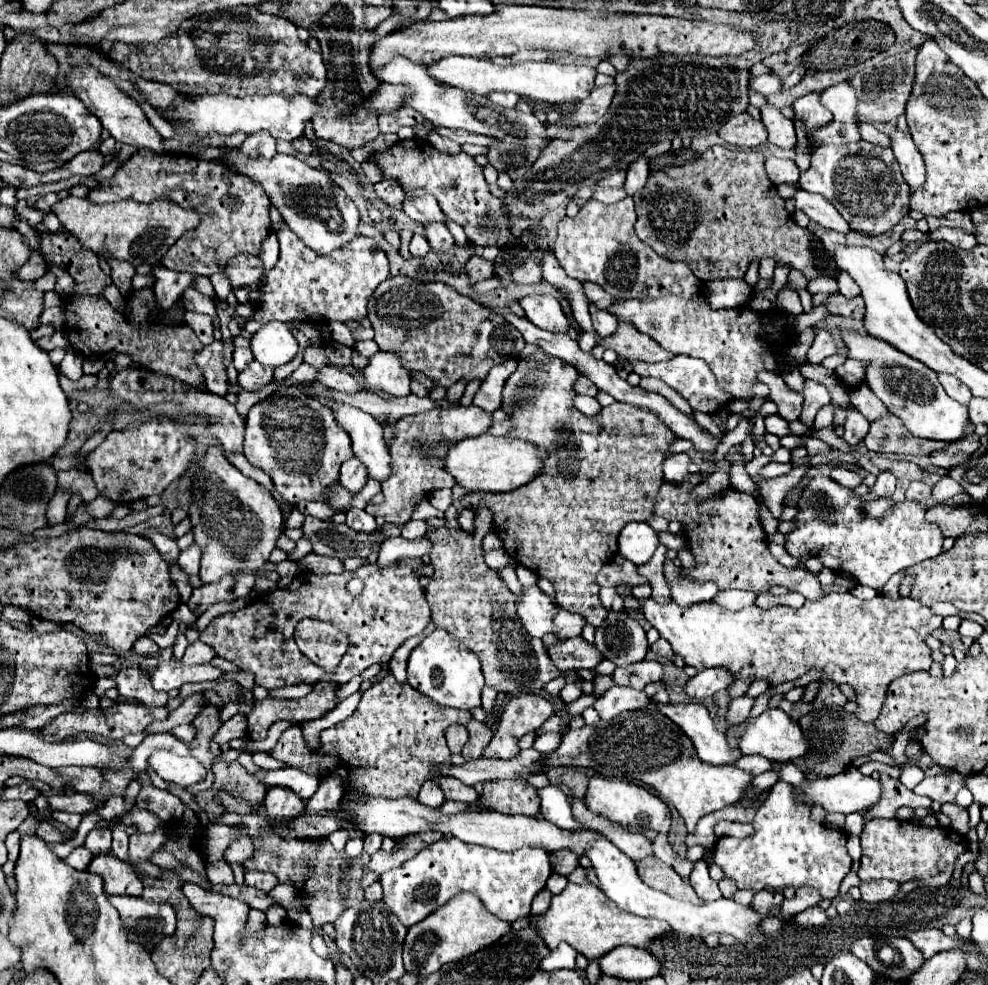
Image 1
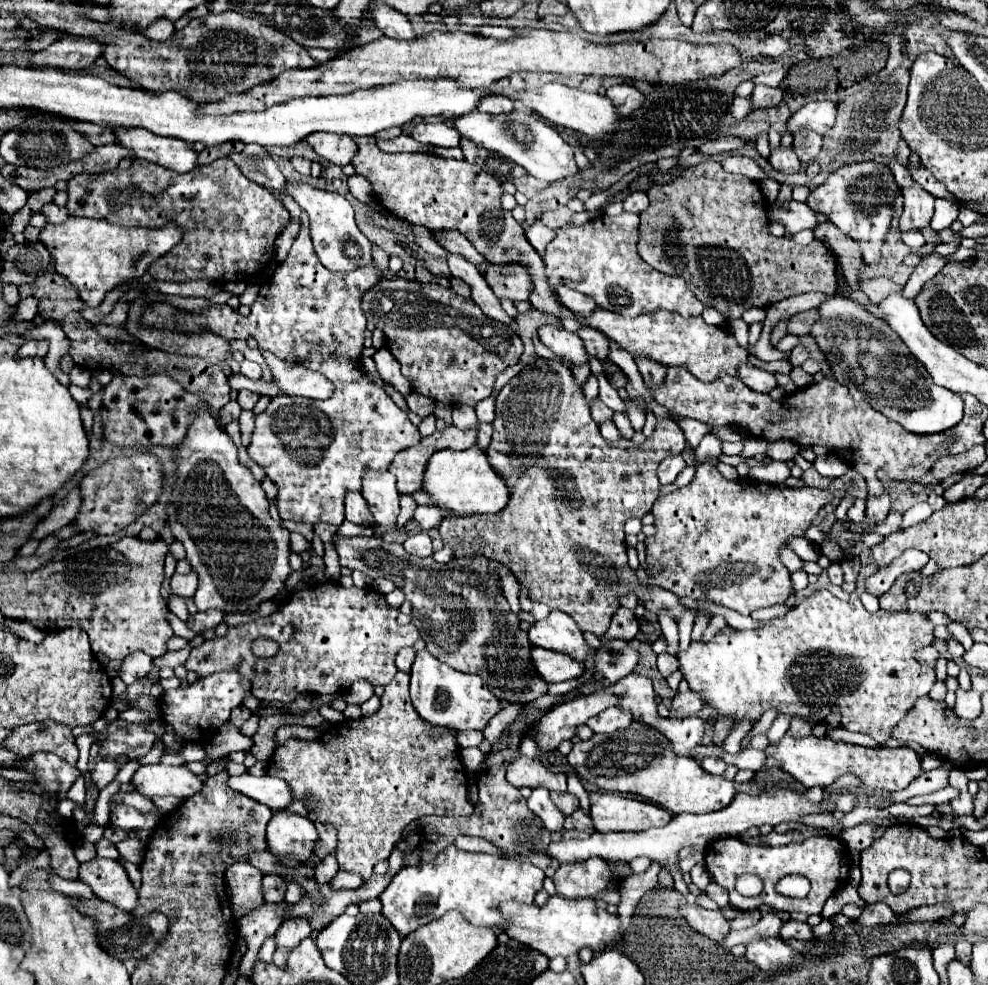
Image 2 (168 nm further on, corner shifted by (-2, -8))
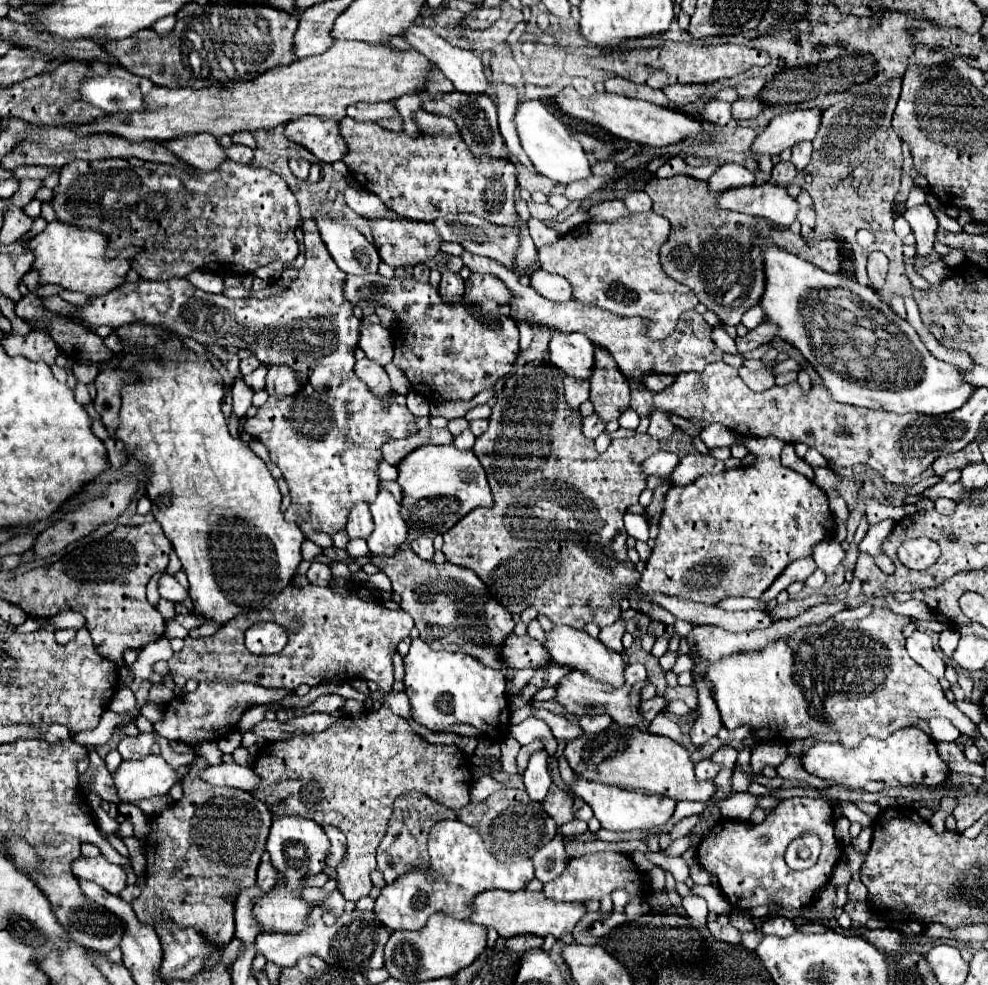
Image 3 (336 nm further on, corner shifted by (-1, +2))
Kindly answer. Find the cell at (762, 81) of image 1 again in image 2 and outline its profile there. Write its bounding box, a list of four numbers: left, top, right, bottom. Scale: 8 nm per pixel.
[731,97,753,119]

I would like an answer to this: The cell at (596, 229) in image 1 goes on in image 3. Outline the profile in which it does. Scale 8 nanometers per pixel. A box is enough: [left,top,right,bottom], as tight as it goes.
[538,211,698,339]

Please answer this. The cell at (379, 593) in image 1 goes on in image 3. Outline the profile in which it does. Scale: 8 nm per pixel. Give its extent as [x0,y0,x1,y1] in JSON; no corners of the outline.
[150,583,414,719]

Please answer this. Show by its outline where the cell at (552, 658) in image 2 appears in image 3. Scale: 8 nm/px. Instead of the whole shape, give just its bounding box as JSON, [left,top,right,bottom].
[502,633,548,669]

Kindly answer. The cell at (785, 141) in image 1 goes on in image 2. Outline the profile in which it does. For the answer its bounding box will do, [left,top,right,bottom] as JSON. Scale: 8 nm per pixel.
[769,145,801,173]

